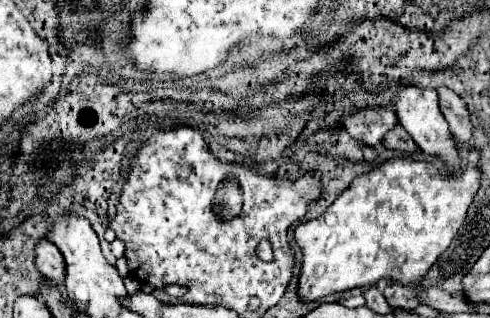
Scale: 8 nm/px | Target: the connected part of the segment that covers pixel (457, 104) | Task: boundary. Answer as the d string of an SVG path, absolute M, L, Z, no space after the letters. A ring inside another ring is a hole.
M444 87L438 89L438 97L440 97L440 109L442 109L456 141L458 143L468 143L472 139L474 127L472 127L466 103L454 91L444 89Z

